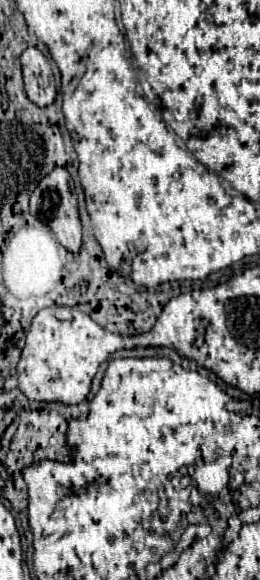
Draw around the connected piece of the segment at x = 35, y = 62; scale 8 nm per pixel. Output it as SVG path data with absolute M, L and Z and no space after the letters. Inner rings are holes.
M28 47L20 55L22 71L24 71L24 85L28 97L38 105L46 107L54 103L56 97L56 81L52 75L52 67L44 53L38 47Z

